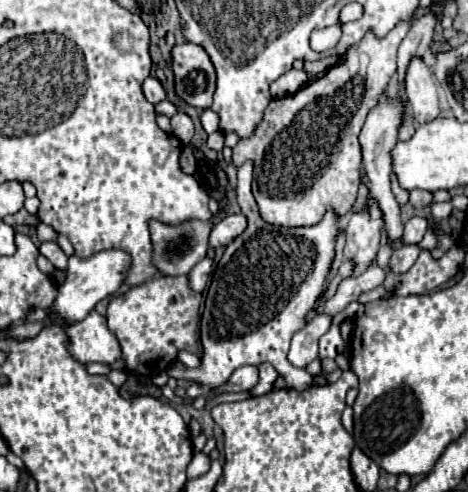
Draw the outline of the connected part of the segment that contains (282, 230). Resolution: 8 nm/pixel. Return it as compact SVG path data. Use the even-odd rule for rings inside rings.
M252 163L238 169L238 205L248 219L248 227L224 251L208 295L200 321L202 335L202 365L198 369L184 369L178 361L168 369L174 379L190 379L212 391L226 383L226 379L244 365L272 363L280 375L286 377L290 389L304 391L312 385L312 375L306 369L292 367L286 359L294 333L306 327L308 313L326 287L336 239L340 235L340 217L328 209L320 223L312 227L276 227L260 217L258 205L250 191Z

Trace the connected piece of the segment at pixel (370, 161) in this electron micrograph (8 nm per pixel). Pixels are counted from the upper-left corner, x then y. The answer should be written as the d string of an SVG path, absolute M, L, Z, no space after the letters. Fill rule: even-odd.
M380 101L366 117L366 123L362 127L360 133L360 145L362 145L362 163L364 169L370 177L370 193L378 199L378 205L382 207L384 219L386 219L386 231L390 235L390 239L394 241L394 247L400 245L400 237L402 237L402 221L400 221L400 209L398 203L390 191L390 171L392 171L392 159L390 159L390 151L394 147L394 143L398 143L398 127L402 123L402 113L406 109L406 103L402 101Z

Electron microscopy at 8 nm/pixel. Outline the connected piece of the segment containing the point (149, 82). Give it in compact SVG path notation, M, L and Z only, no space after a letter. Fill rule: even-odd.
M148 77L148 79L144 81L144 85L142 85L142 91L144 91L144 97L146 97L152 105L156 105L156 103L160 103L160 101L166 99L164 87L162 87L162 83L160 83L156 77Z

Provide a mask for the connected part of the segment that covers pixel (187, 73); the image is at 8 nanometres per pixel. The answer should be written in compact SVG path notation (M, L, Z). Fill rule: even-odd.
M182 43L172 49L172 71L176 95L188 105L208 109L216 91L216 71L208 53L196 43Z

